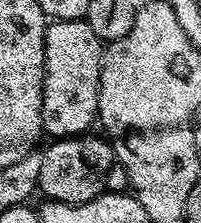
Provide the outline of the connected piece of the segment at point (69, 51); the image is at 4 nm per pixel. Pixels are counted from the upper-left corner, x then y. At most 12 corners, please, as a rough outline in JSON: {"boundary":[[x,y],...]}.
{"boundary":[[83,18],[47,23],[43,134],[88,133],[105,43]]}

